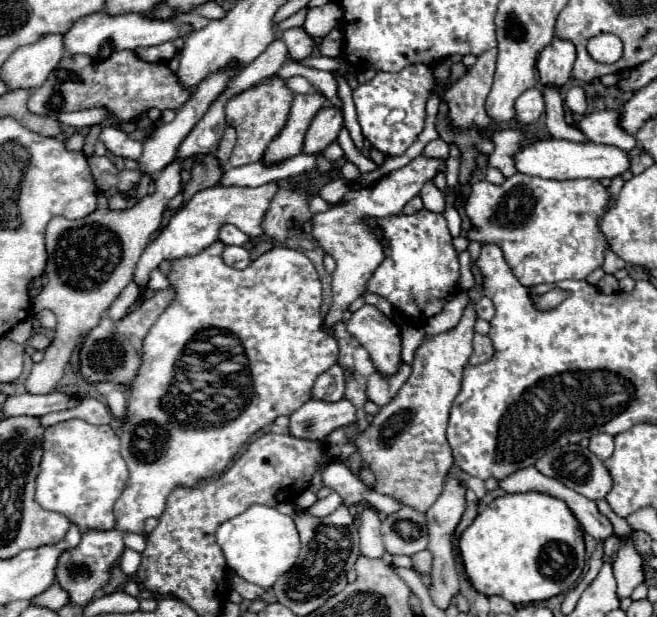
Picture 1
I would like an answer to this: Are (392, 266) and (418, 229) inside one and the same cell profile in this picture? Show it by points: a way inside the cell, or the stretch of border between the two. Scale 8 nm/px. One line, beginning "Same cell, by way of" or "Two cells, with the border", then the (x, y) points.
Same cell, by way of (389, 269), (395, 273), (425, 252)

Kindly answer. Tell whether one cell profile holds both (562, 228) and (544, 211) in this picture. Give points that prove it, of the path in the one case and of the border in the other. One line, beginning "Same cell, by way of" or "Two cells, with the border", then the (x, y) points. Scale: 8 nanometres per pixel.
Same cell, by way of (548, 221)

